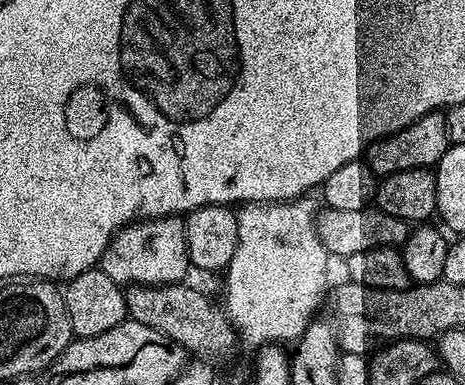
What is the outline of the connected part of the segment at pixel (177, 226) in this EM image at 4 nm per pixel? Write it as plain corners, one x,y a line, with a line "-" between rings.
157,216
136,222
111,237
98,268
120,286
177,284
188,279
191,259
187,257
187,226
179,216

